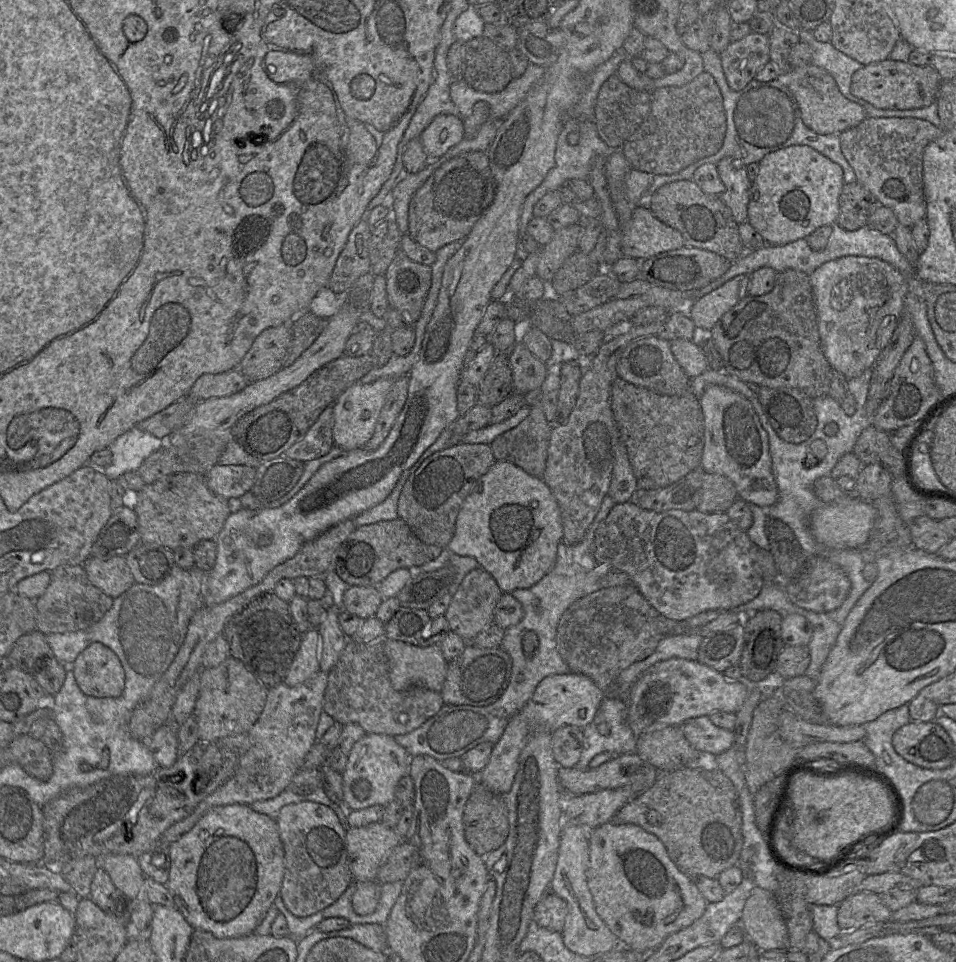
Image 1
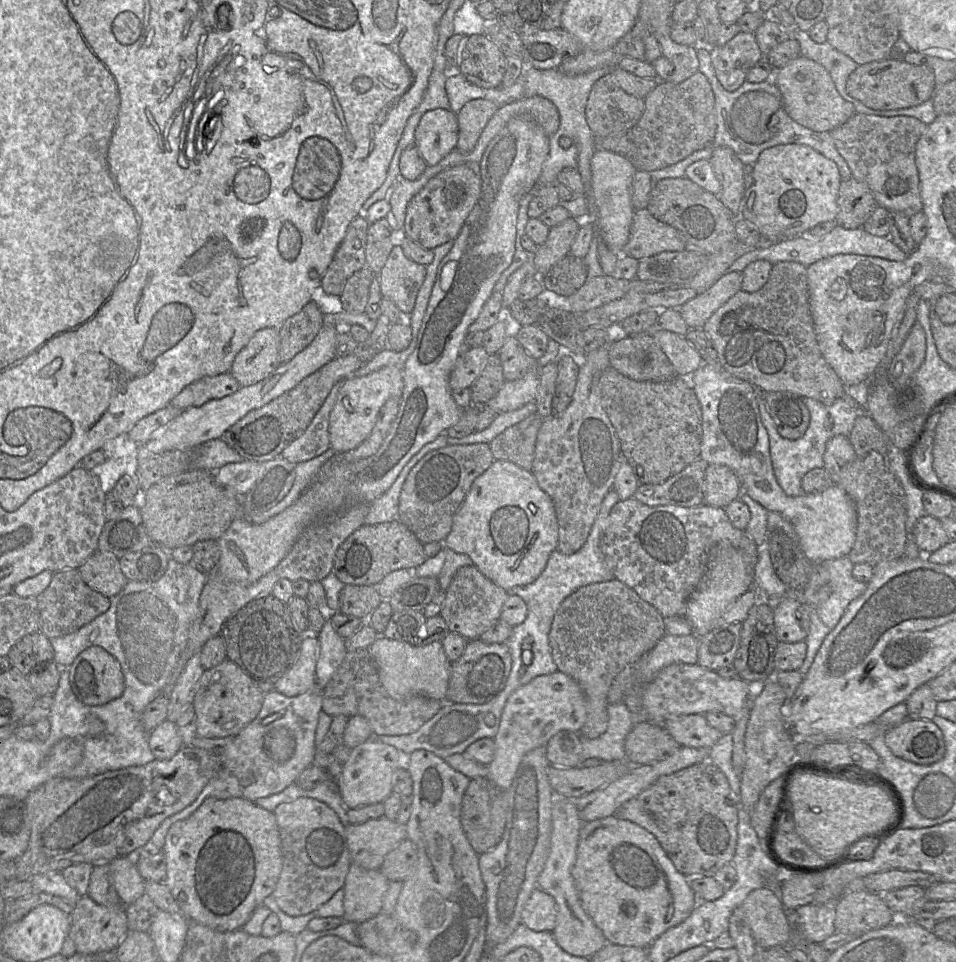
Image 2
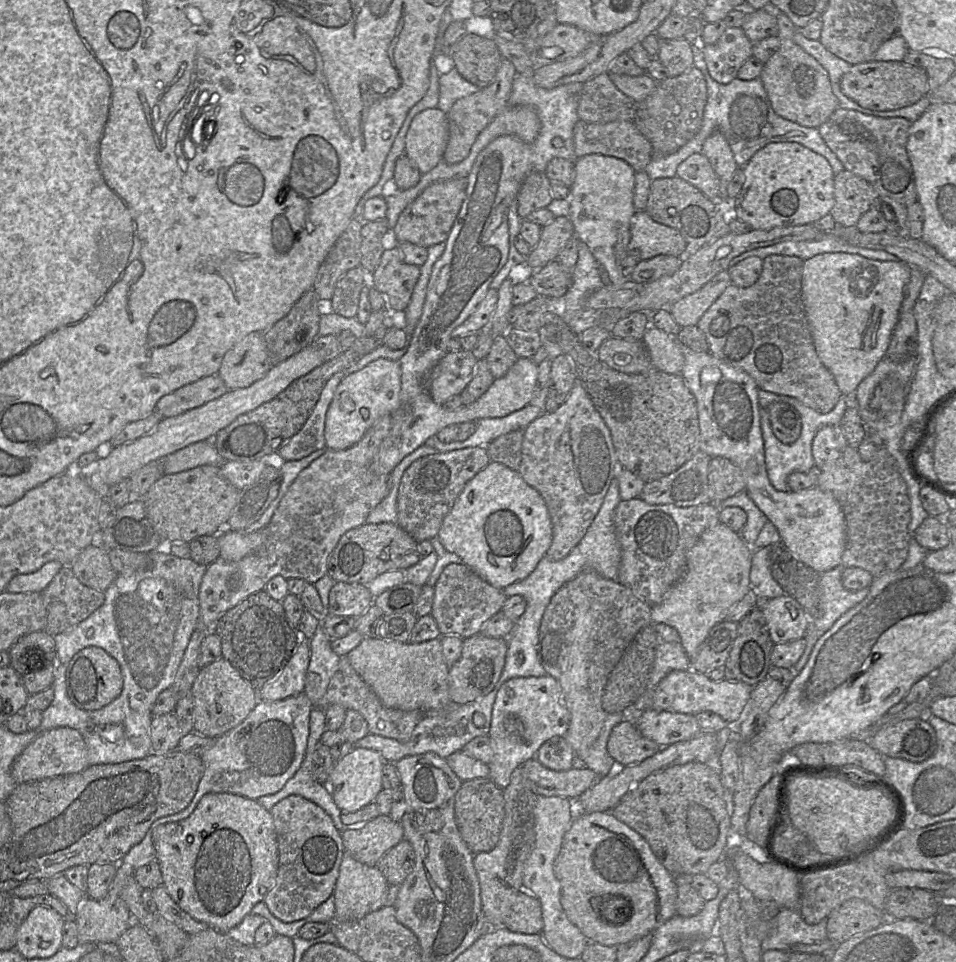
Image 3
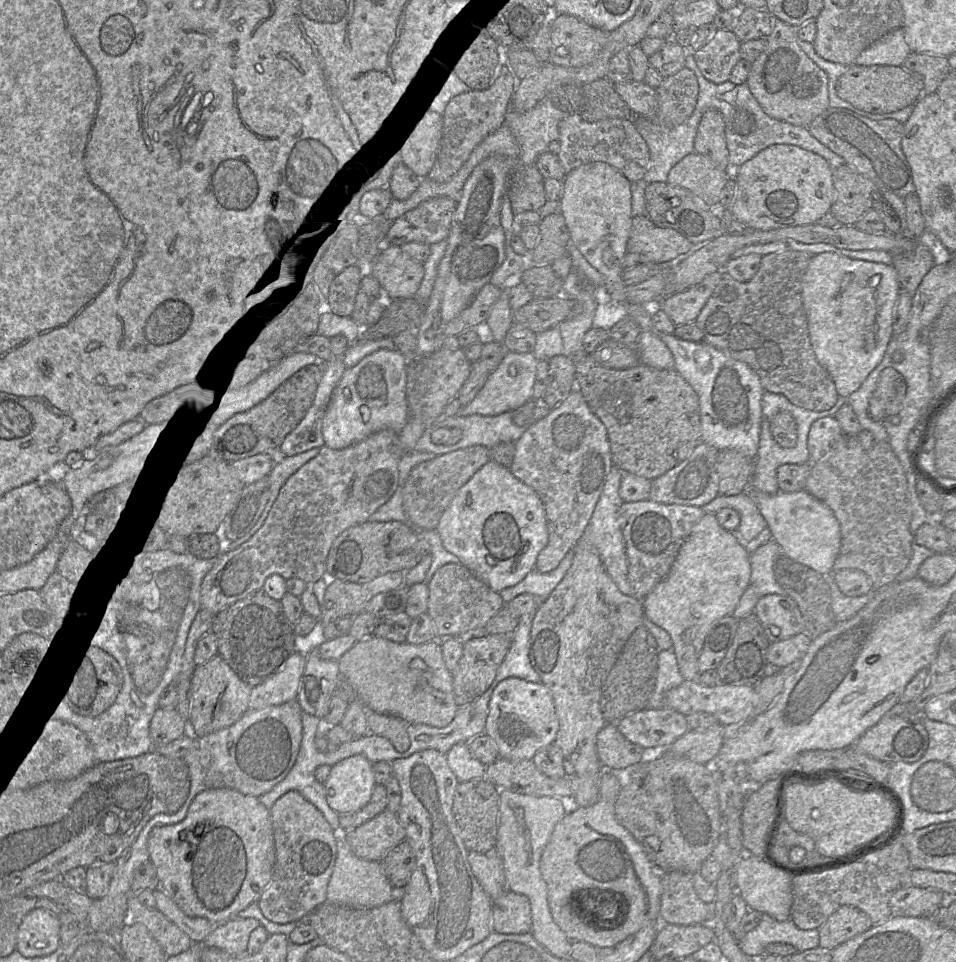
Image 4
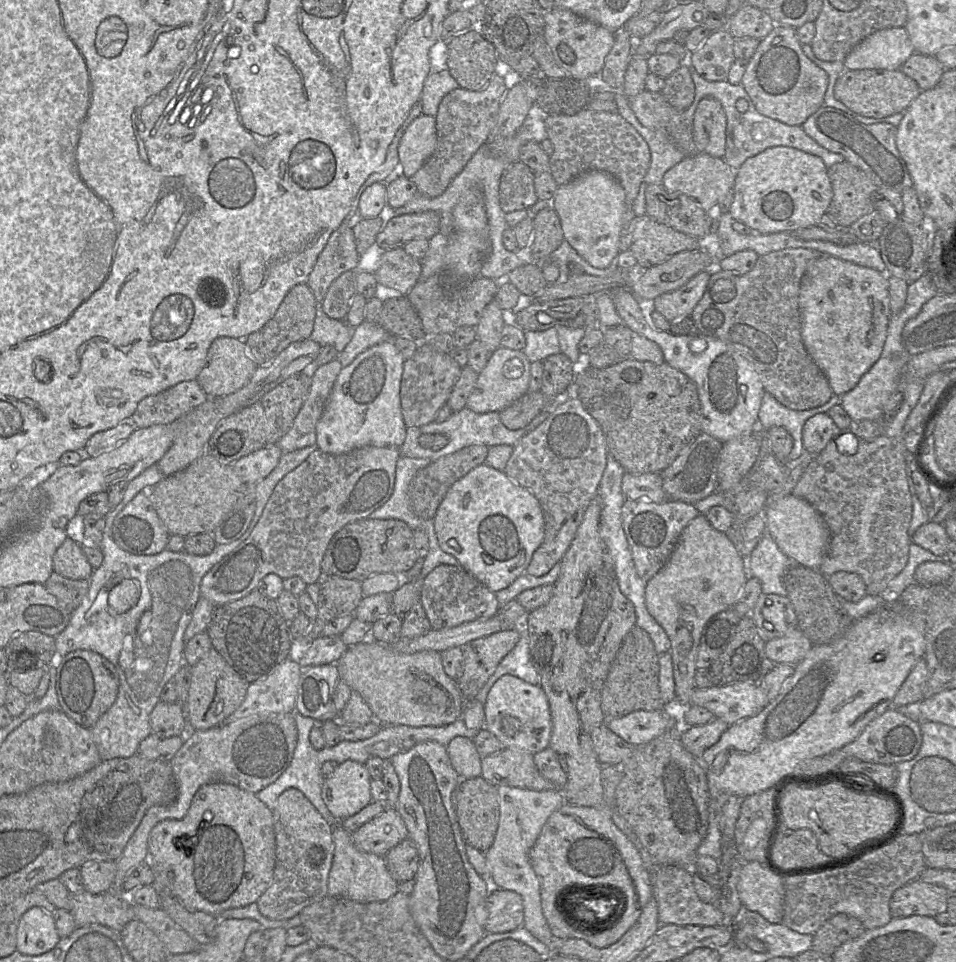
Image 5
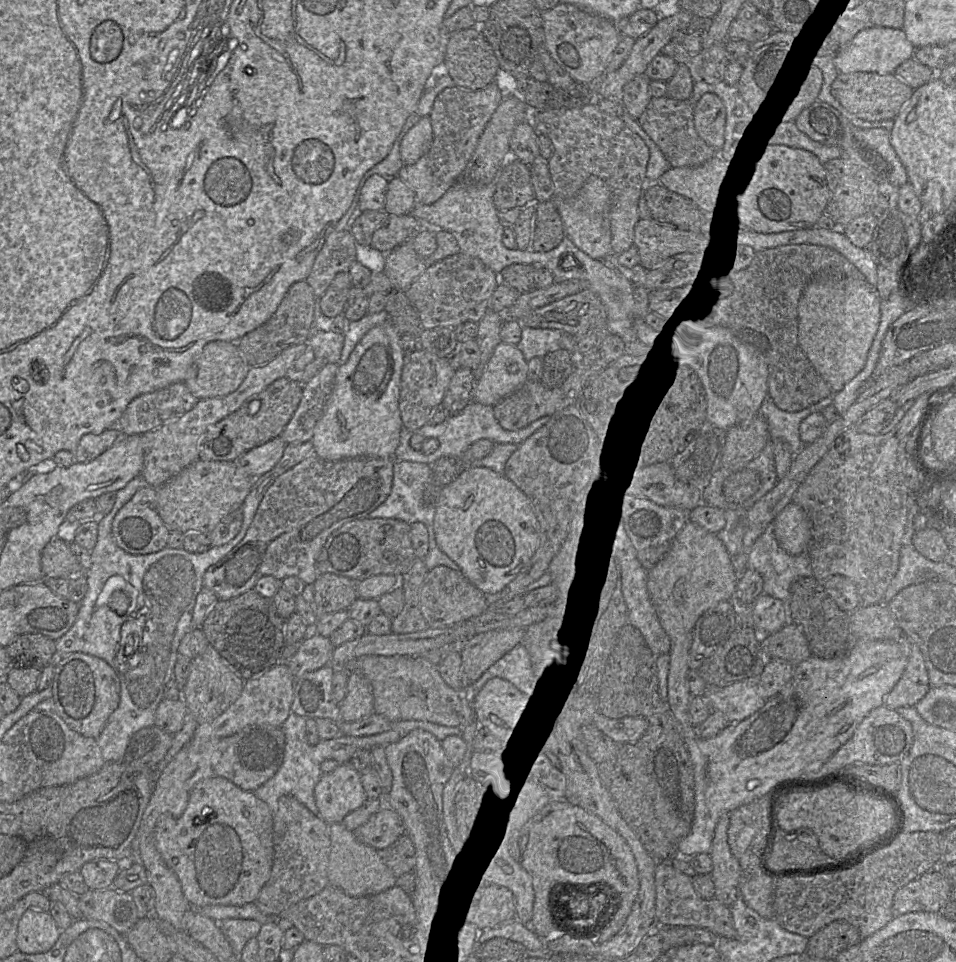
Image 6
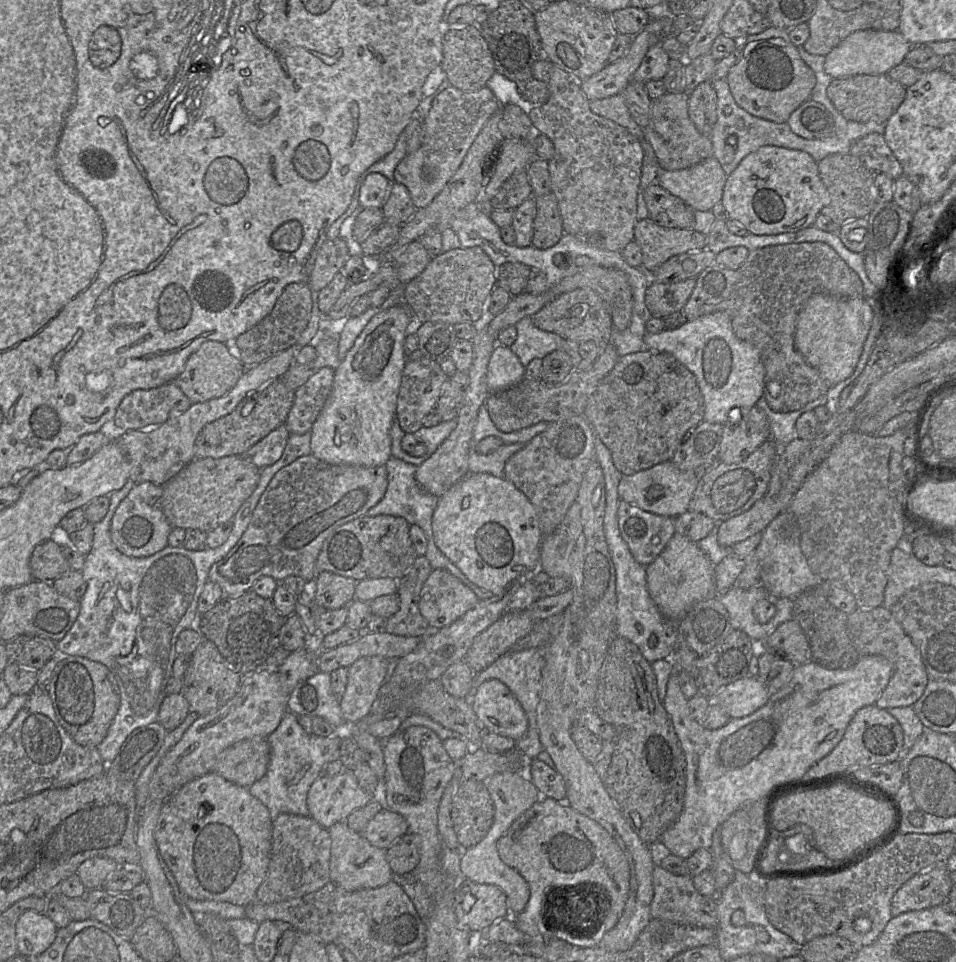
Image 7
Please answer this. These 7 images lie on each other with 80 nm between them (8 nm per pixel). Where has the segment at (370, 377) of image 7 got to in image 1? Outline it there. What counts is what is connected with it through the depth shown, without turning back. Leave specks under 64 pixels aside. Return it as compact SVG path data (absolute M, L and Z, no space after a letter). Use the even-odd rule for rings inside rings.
M378 379L368 384L357 382L340 394L333 404L332 436L334 445L343 451L364 447L373 436L380 411L395 380Z

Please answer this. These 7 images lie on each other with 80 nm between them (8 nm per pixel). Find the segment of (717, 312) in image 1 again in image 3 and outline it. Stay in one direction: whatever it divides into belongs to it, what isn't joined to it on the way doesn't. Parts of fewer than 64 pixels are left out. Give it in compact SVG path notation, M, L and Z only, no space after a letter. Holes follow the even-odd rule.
M721 271L700 289L667 308L681 327L697 325L703 314L731 283L728 271Z

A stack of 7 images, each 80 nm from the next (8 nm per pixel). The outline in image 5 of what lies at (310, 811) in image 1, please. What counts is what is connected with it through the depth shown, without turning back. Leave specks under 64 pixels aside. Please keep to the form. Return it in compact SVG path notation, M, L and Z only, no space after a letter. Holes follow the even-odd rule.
M289 788L280 794L272 812L275 833L274 874L257 905L265 917L287 920L328 895L328 876L334 855L333 827L323 819L306 796L295 788Z

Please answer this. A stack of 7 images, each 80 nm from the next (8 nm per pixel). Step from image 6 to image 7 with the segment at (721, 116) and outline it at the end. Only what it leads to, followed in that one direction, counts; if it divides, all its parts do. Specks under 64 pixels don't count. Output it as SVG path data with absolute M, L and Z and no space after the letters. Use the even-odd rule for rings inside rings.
M711 81L697 85L688 95L688 114L696 129L709 135L717 121L717 95Z

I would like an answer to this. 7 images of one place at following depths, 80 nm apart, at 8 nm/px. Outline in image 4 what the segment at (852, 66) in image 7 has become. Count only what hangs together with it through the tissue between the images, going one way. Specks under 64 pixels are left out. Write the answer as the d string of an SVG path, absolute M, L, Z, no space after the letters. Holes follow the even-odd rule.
M902 28L895 29L866 48L857 57L855 65L901 66L911 49L905 40Z

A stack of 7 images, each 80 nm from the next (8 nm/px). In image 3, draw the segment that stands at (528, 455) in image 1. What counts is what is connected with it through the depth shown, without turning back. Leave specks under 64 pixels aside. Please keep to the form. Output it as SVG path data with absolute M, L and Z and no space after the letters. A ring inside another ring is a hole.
M524 430L511 431L494 439L487 447L490 461L517 470L522 461Z

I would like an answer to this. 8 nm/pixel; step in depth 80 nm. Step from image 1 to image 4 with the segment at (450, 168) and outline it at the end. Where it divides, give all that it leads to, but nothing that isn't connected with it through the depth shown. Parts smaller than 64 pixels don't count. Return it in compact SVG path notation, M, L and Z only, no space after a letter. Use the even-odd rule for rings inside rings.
M447 196L430 198L423 201L417 207L390 223L385 238L385 245L401 246L408 242L419 242L430 245L447 240L457 204L457 201Z

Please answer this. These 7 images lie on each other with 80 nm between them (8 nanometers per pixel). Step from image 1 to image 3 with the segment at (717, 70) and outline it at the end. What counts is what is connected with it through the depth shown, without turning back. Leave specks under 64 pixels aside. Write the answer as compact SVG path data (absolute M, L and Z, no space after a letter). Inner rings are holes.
M702 40L692 45L694 67L701 71L707 86L707 102L702 125L696 135L676 152L669 155L656 155L652 150L652 157L645 167L645 172L651 180L675 177L678 165L690 155L700 153L705 139L714 130L719 130L724 135L739 167L743 167L758 150L768 144L795 142L824 156L835 175L845 170L843 163L824 142L817 128L801 126L775 113L759 78L750 81L735 78L728 84L716 82L708 72L702 52L703 48Z

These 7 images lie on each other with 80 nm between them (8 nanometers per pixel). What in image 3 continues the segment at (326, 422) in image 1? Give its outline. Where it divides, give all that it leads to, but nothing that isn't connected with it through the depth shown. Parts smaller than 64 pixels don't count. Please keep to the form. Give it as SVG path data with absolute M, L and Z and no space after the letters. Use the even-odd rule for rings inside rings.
M344 371L334 374L327 381L319 400L301 430L279 449L281 461L300 460L326 446L324 436L326 413L337 386L343 378Z

